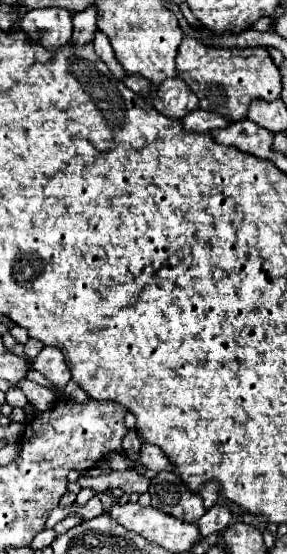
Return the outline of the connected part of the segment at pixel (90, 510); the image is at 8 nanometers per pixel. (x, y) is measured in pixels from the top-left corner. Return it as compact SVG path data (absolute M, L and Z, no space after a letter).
M94 496L92 500L88 500L88 504L82 506L82 508L78 508L76 504L72 504L72 506L68 506L68 508L70 508L70 514L82 514L84 520L90 520L90 518L94 518L94 516L100 516L100 514L104 512L102 502L100 502L98 496Z

